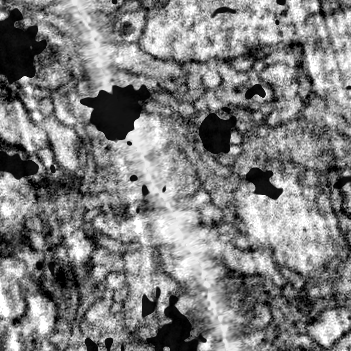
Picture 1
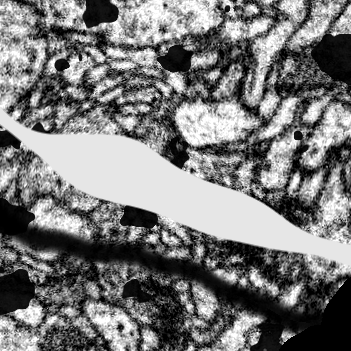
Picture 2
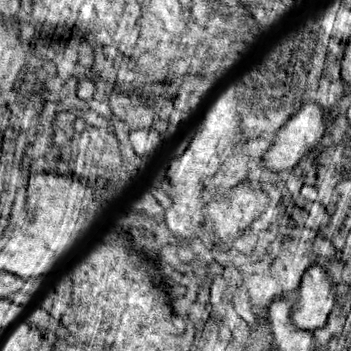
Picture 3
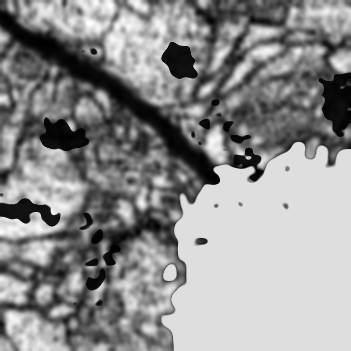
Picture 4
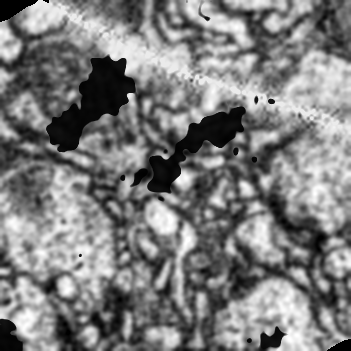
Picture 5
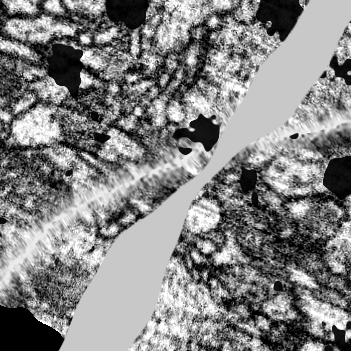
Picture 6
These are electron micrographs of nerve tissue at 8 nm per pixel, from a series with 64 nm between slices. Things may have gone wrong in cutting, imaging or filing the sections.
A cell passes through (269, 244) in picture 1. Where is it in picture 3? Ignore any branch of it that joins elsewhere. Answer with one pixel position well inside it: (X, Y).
(68, 229)

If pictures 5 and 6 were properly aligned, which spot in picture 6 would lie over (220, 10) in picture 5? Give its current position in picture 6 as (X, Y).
(75, 18)

